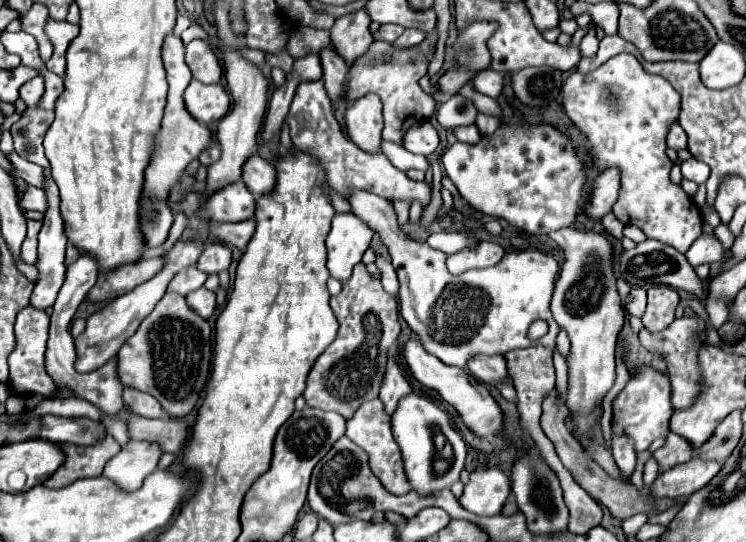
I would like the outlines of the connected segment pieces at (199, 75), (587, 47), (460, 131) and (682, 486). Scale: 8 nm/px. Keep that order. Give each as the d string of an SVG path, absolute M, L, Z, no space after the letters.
M193 40L187 44L187 54L185 54L187 66L193 72L193 78L197 78L203 84L213 84L221 80L223 74L223 64L215 50L203 42L203 40Z
M591 22L585 38L581 40L581 52L583 52L583 56L593 56L597 52L597 46L599 46L599 40L597 40L597 34L595 34L595 24Z
M475 124L471 126L459 126L459 128L453 128L453 134L459 142L469 142L469 144L475 144L477 140L481 140L481 134L477 130Z
M693 456L689 462L677 464L675 468L669 468L657 476L657 480L649 486L649 492L653 498L689 498L697 490L701 490L717 472L721 470L721 464L703 462Z

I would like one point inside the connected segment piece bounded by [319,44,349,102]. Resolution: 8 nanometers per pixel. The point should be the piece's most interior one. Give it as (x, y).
(334, 68)

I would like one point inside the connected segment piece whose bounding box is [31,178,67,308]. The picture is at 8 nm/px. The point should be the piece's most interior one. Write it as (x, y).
(51, 263)

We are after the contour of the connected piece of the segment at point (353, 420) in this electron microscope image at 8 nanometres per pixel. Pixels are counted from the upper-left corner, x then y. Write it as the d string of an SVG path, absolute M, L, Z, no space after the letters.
M379 398L369 400L369 402L365 402L357 408L357 412L347 420L345 436L351 438L355 444L359 444L369 454L371 470L381 480L381 484L385 486L387 492L391 492L395 496L401 496L401 494L407 494L411 490L411 484L407 480L405 468L403 468L403 460L399 456L397 442L391 436L391 416L387 416Z

